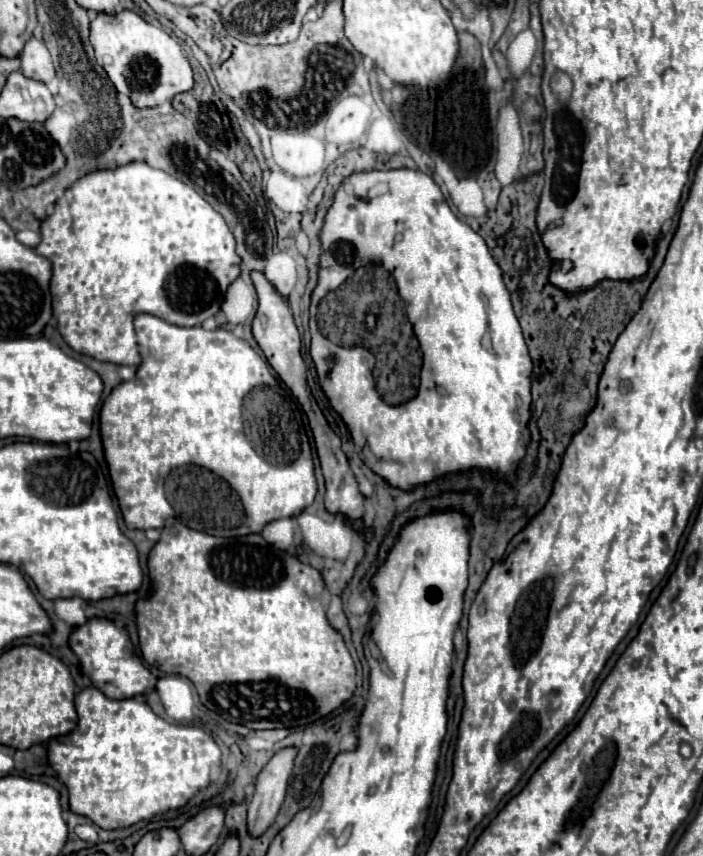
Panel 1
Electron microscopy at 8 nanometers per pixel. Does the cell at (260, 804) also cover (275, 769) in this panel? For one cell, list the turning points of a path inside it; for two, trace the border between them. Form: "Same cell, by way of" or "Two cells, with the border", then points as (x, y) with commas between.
Same cell, by way of (267, 796), (278, 778)

